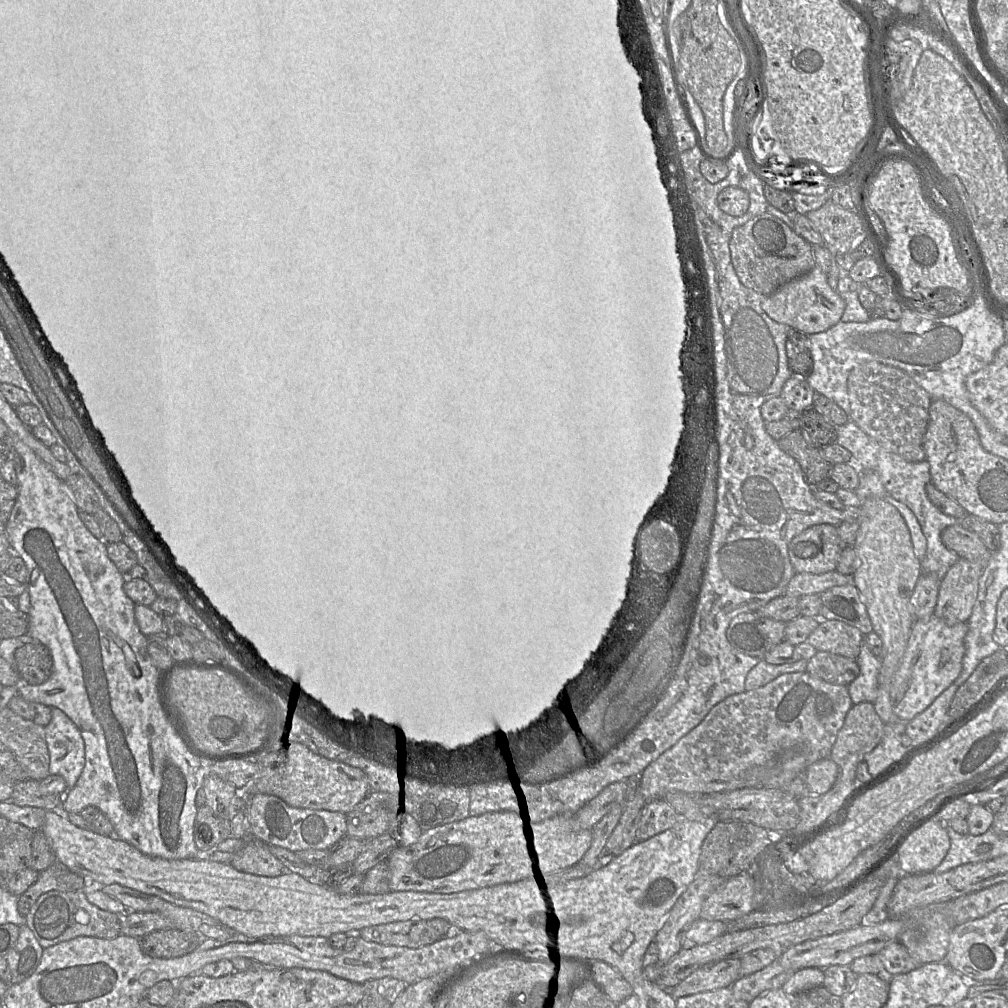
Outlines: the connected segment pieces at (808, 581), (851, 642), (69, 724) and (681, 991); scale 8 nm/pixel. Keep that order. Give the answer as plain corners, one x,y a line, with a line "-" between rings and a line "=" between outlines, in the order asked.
837,570
823,574
796,572
783,595
801,597
808,594
823,593
832,587
849,583
853,583
853,576
844,575
=
820,620
807,641
817,651
827,651
847,658
857,659
864,635
862,632
840,620
=
52,707
51,713
51,720
45,726
49,773
62,776
69,790
85,766
85,744
78,727
61,709
=
729,958
703,966
694,971
674,988
669,989
675,998
731,987
740,977
740,958

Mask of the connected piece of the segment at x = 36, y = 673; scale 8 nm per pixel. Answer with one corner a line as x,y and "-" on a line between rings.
39,641
24,643
14,652
15,670
22,683
44,683
52,671
52,659
48,648

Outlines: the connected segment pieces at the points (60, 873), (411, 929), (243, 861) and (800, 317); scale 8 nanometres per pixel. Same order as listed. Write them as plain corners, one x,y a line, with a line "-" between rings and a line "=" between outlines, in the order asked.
55,861
45,870
39,872
39,876
22,895
18,897
18,910
26,916
33,904
44,893
57,890
72,892
86,888
84,877
71,871
59,861
=
421,919
370,926
357,934
370,942
408,948
421,948
443,938
428,921
=
253,837
245,840
246,844
235,854
230,863
236,870
265,877
278,877
289,872
270,852
269,844
=
818,266
787,282
762,303
762,309
771,319
805,335
821,333
836,325
841,321
845,306
845,301
829,286
828,276

